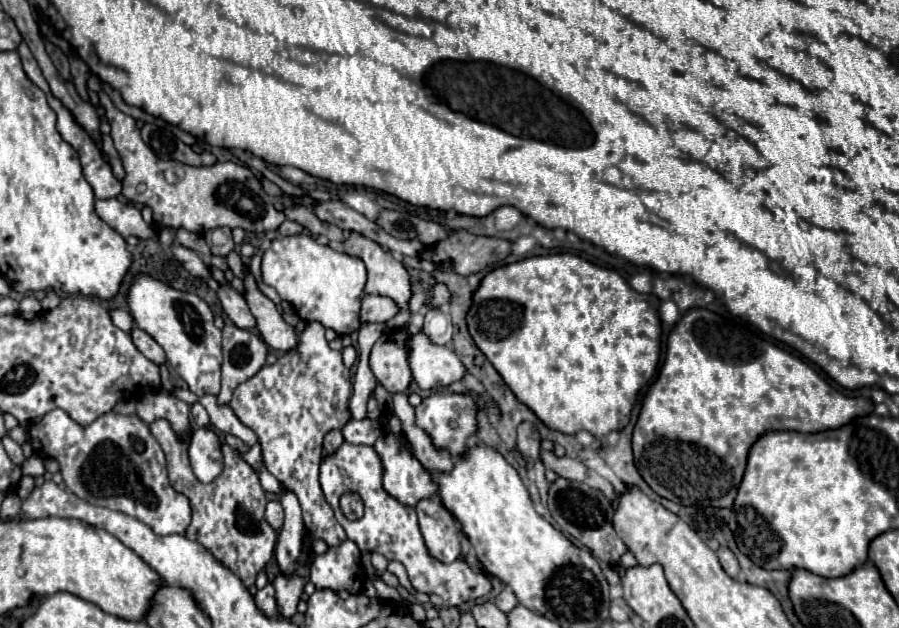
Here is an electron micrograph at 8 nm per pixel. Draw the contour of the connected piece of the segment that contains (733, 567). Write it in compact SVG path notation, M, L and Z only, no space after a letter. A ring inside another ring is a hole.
M719 547L719 549L717 549L717 557L719 557L725 573L735 579L737 573L739 573L739 563L737 563L735 555L729 551L729 547Z

